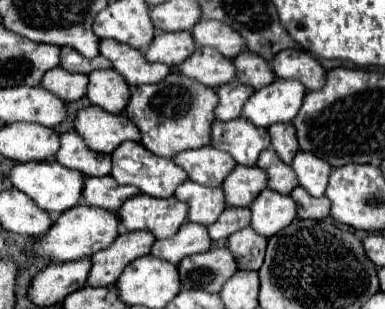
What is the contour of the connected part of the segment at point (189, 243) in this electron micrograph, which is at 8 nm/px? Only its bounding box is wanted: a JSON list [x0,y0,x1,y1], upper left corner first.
[150,223,210,263]

